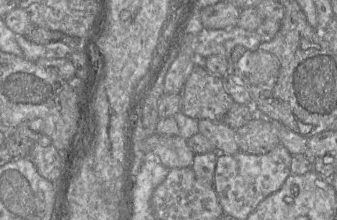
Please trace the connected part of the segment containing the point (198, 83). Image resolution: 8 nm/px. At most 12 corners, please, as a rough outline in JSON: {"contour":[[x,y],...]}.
{"contour":[[196,61],[181,112],[223,121],[234,105],[222,78]]}

